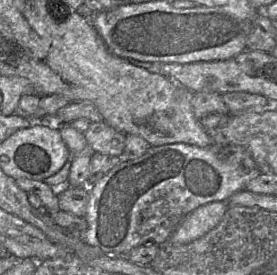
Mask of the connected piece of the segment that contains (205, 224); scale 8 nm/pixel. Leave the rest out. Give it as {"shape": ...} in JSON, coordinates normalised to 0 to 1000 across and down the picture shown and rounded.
{"shape":[[[805,731],[726,745],[686,771],[610,862],[625,887],[686,884],[776,829],[823,749]]]}

